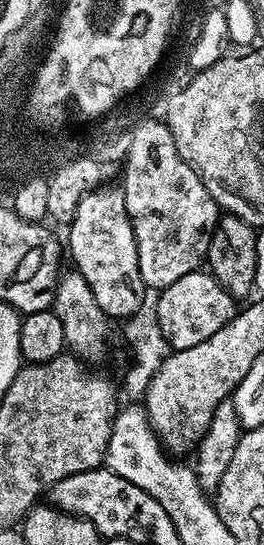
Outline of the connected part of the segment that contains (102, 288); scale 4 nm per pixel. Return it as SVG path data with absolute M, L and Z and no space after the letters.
M113 186L94 188L92 192L87 192L82 196L73 215L73 222L67 228L67 232L69 232L67 252L68 255L69 252L73 255L72 267L86 279L92 294L95 294L95 302L105 312L106 317L121 316L120 318L128 318L139 309L142 293L145 292L146 287L139 274L137 243L127 214L124 191L120 187L109 187Z

